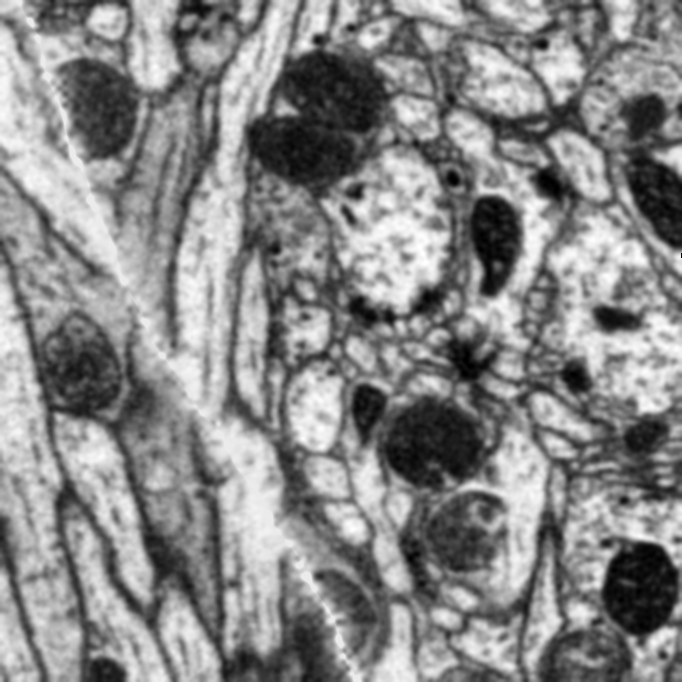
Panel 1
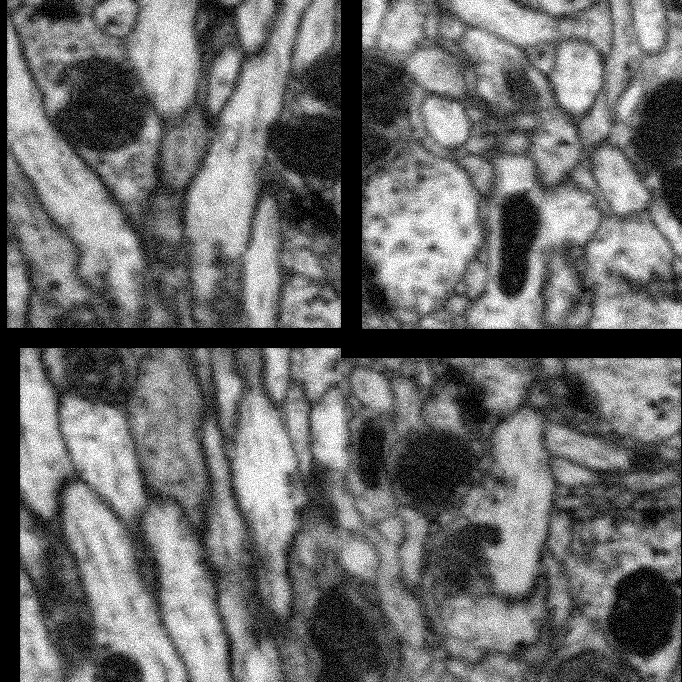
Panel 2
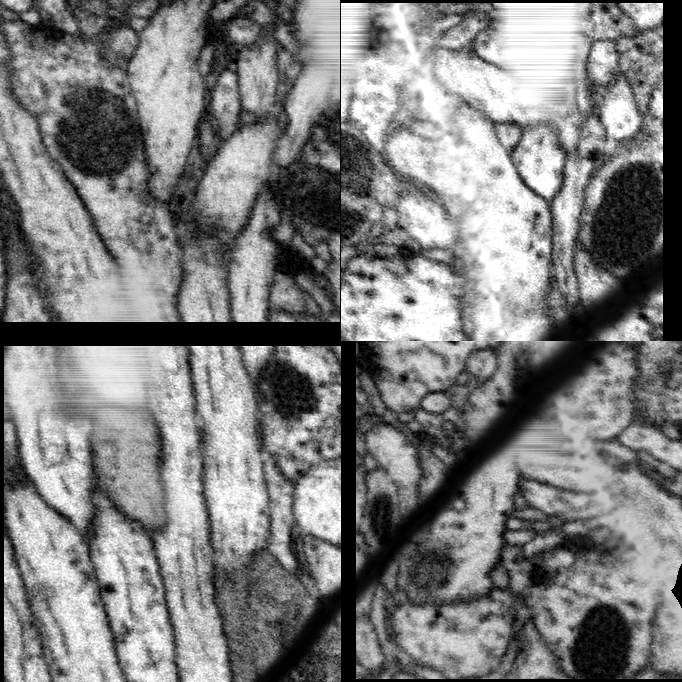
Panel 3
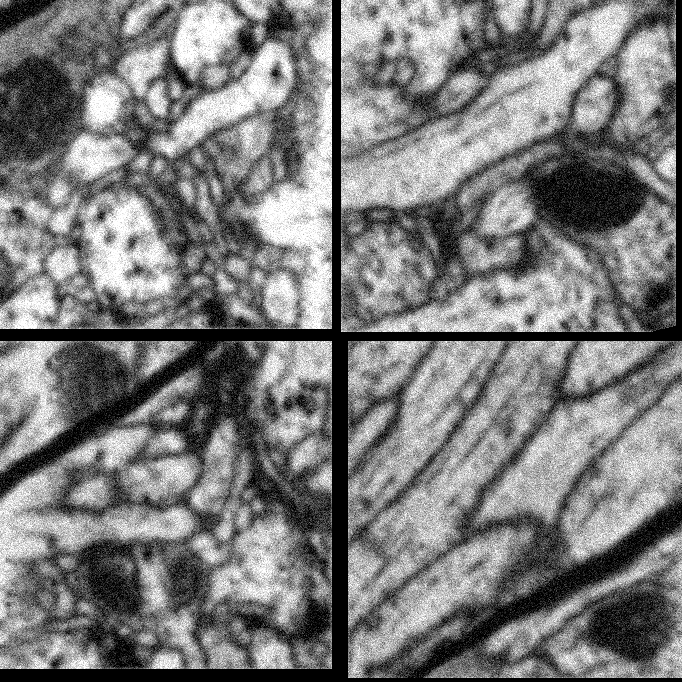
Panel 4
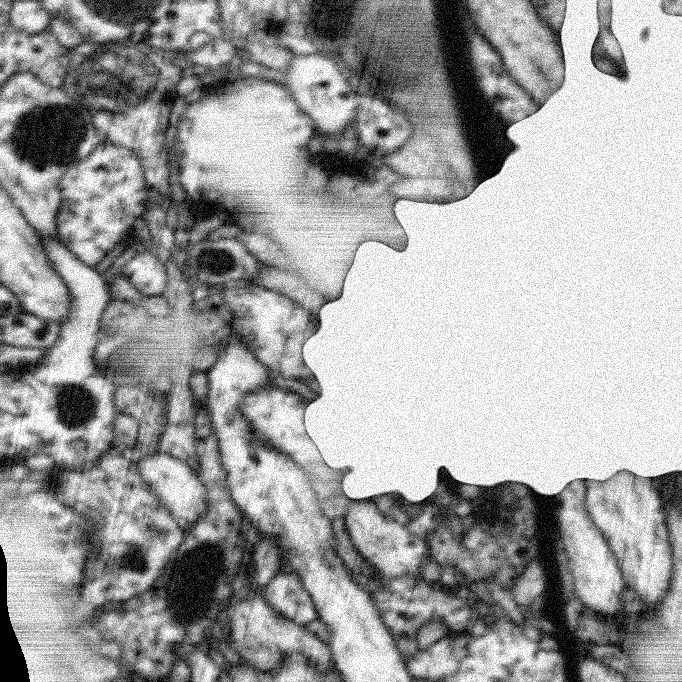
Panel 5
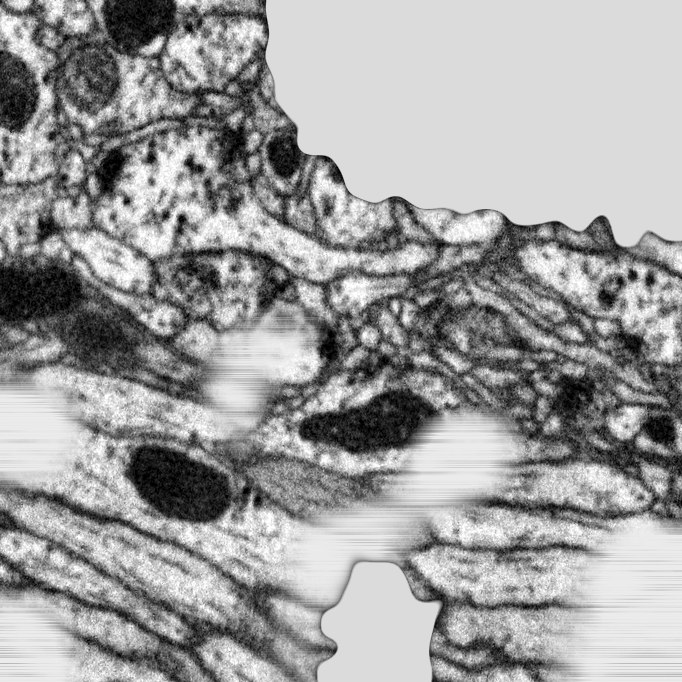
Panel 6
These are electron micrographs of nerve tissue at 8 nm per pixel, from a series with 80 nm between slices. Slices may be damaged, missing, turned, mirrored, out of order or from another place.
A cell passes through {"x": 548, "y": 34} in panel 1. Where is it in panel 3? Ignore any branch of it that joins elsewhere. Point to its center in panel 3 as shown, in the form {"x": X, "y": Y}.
{"x": 541, "y": 161}

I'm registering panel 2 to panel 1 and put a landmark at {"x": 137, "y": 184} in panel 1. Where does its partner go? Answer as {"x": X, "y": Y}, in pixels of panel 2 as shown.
{"x": 149, "y": 179}

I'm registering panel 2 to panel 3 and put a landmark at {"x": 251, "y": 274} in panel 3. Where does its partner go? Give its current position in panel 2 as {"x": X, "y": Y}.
{"x": 262, "y": 232}

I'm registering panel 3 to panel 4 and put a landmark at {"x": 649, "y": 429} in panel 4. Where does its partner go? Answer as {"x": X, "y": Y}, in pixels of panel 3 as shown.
{"x": 52, "y": 265}

